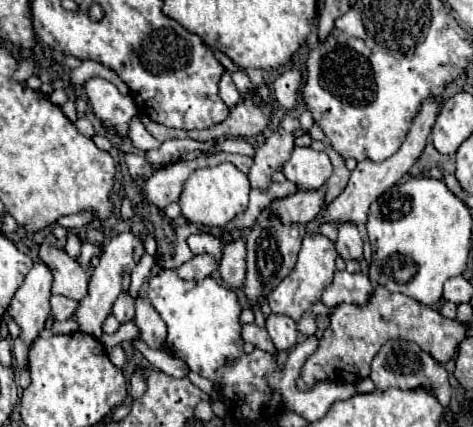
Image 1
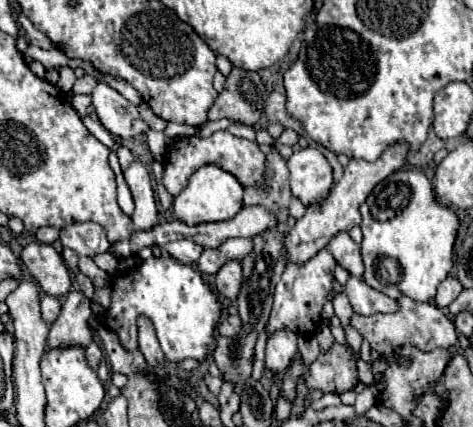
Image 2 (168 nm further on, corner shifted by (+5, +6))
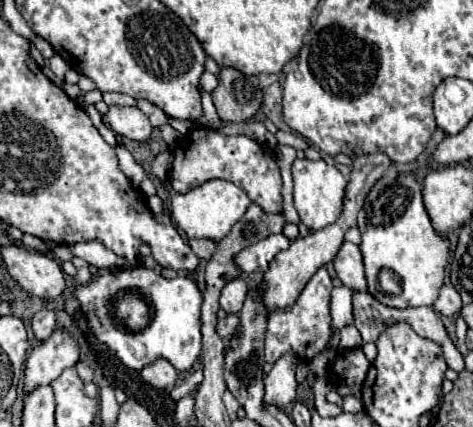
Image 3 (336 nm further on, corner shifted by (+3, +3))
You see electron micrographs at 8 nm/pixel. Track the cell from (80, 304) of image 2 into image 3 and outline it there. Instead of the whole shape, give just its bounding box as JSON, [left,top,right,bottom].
[25,329,79,393]

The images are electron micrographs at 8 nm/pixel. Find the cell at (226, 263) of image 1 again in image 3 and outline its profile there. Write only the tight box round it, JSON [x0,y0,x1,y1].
[219,277,247,313]

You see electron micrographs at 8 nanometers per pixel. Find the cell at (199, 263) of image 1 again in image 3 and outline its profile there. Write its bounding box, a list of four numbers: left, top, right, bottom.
[233,235,289,275]

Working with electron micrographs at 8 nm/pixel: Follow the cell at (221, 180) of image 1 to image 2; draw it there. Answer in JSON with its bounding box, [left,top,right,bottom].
[173,166,243,226]

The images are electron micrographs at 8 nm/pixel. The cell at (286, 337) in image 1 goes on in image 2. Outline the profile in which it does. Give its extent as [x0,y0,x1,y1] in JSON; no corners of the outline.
[267,330,297,374]

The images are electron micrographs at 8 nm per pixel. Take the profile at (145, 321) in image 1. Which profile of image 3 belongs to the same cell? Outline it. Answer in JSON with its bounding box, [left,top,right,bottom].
[141,359,177,389]

